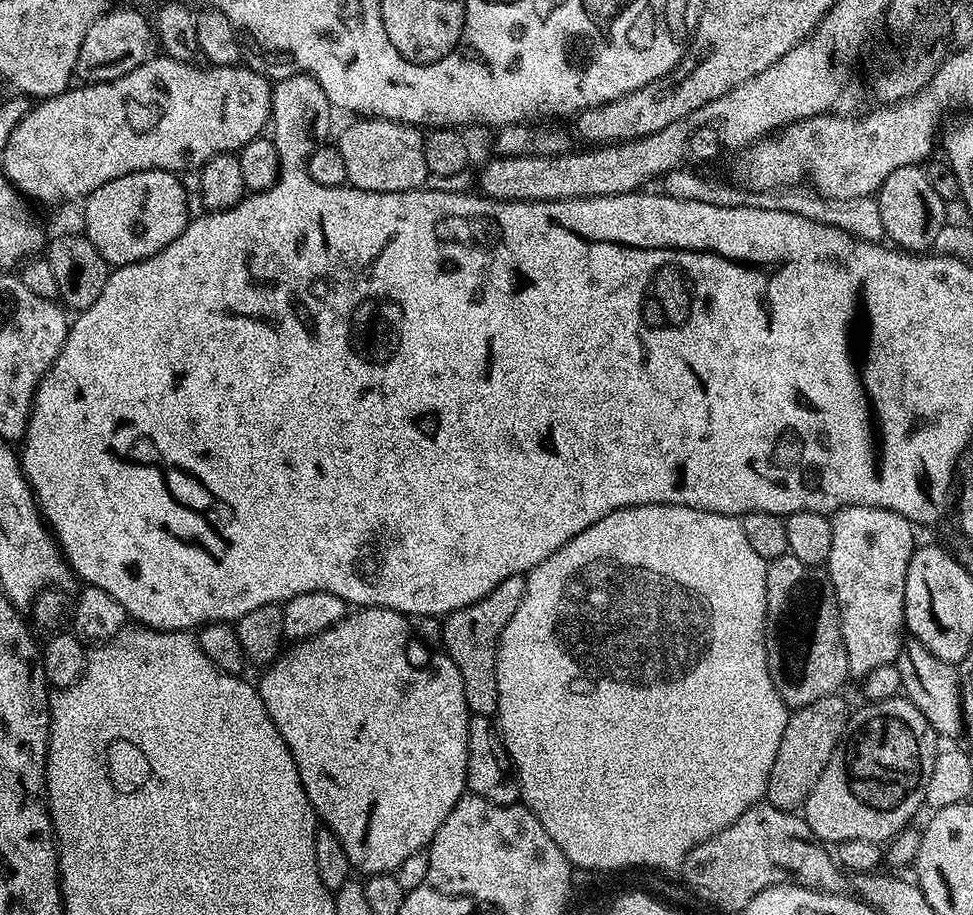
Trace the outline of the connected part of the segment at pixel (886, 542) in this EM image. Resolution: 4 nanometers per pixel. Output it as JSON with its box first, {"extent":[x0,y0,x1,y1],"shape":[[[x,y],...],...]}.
{"extent":[826,506,918,678],"shape":[[[846,506],[831,513],[834,539],[826,575],[834,586],[840,629],[846,646],[848,671],[863,678],[878,666],[895,664],[906,639],[904,599],[906,570],[918,547],[912,521],[902,514],[874,506]]]}

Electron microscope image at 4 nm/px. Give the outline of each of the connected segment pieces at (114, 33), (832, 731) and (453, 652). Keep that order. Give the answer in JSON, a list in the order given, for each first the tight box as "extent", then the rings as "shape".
[{"extent":[76,8,154,84],"shape":[[[116,8],[105,11],[86,30],[86,39],[82,42],[82,50],[78,50],[76,76],[85,84],[101,84],[114,78],[122,78],[122,74],[130,74],[138,66],[142,66],[150,58],[154,48],[154,28],[136,8]]]},{"extent":[766,694,850,812],"shape":[[[837,694],[818,698],[818,702],[810,702],[810,706],[797,708],[789,715],[768,779],[766,800],[778,810],[796,812],[803,809],[810,790],[814,790],[818,778],[822,778],[822,770],[826,770],[826,762],[830,762],[830,754],[834,754],[848,725],[850,707],[842,697]]]},{"extent":[443,576,527,717],"shape":[[[511,576],[506,582],[498,582],[486,598],[474,602],[456,612],[448,613],[443,621],[443,651],[458,666],[462,674],[462,690],[466,694],[466,706],[472,716],[495,717],[498,710],[498,674],[496,673],[496,651],[500,645],[502,630],[510,622],[514,610],[522,606],[526,594],[527,579],[524,576]]]}]

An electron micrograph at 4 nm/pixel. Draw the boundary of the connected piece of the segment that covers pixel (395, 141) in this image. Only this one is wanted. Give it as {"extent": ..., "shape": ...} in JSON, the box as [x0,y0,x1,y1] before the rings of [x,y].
{"extent":[338,118,429,192],"shape":[[[356,118],[344,128],[338,147],[346,162],[347,183],[367,192],[409,192],[429,183],[424,149],[425,133],[415,124],[399,124],[396,120]]]}

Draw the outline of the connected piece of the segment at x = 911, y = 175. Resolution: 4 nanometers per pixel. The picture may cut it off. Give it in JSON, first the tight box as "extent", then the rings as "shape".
{"extent":[878,164,946,254],"shape":[[[911,164],[902,166],[902,170],[894,170],[894,174],[890,174],[886,182],[882,182],[878,199],[885,237],[895,247],[905,252],[924,254],[935,245],[938,234],[946,223],[946,201],[938,198],[938,193],[934,186],[930,186],[930,178],[923,167]]]}

